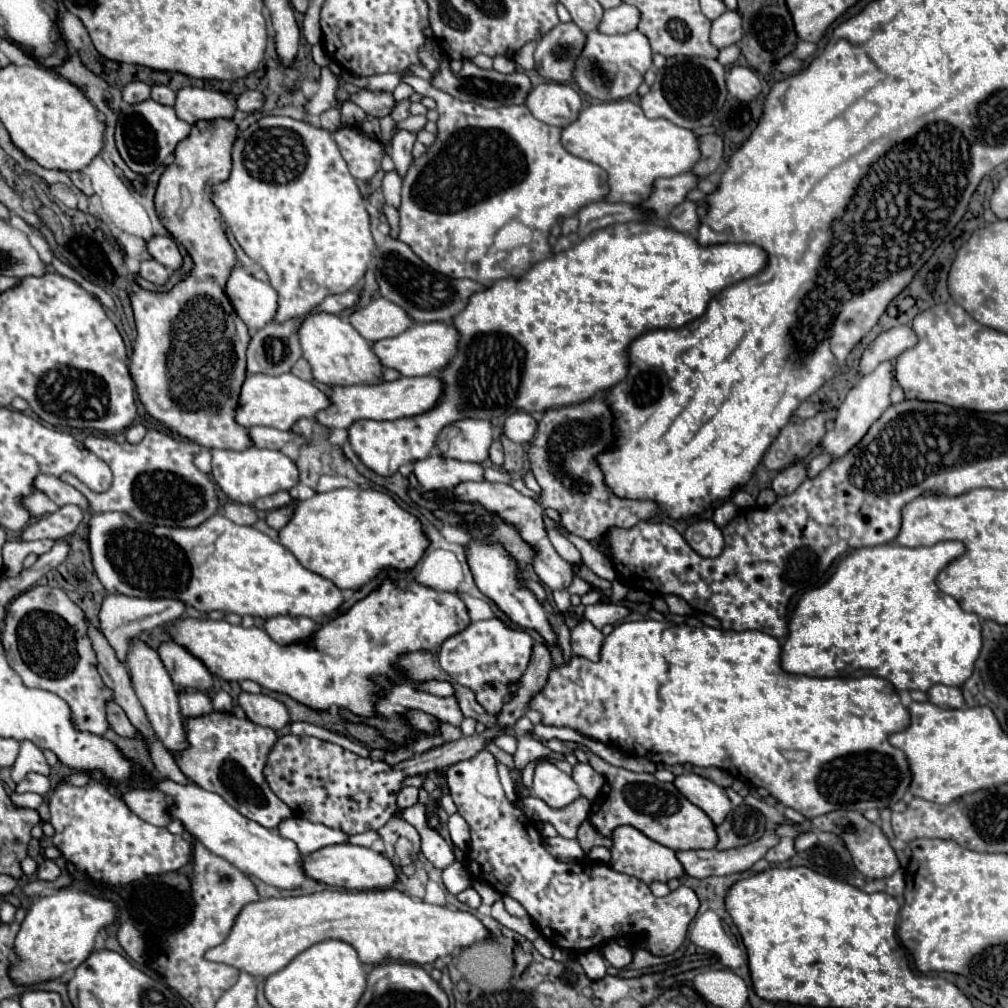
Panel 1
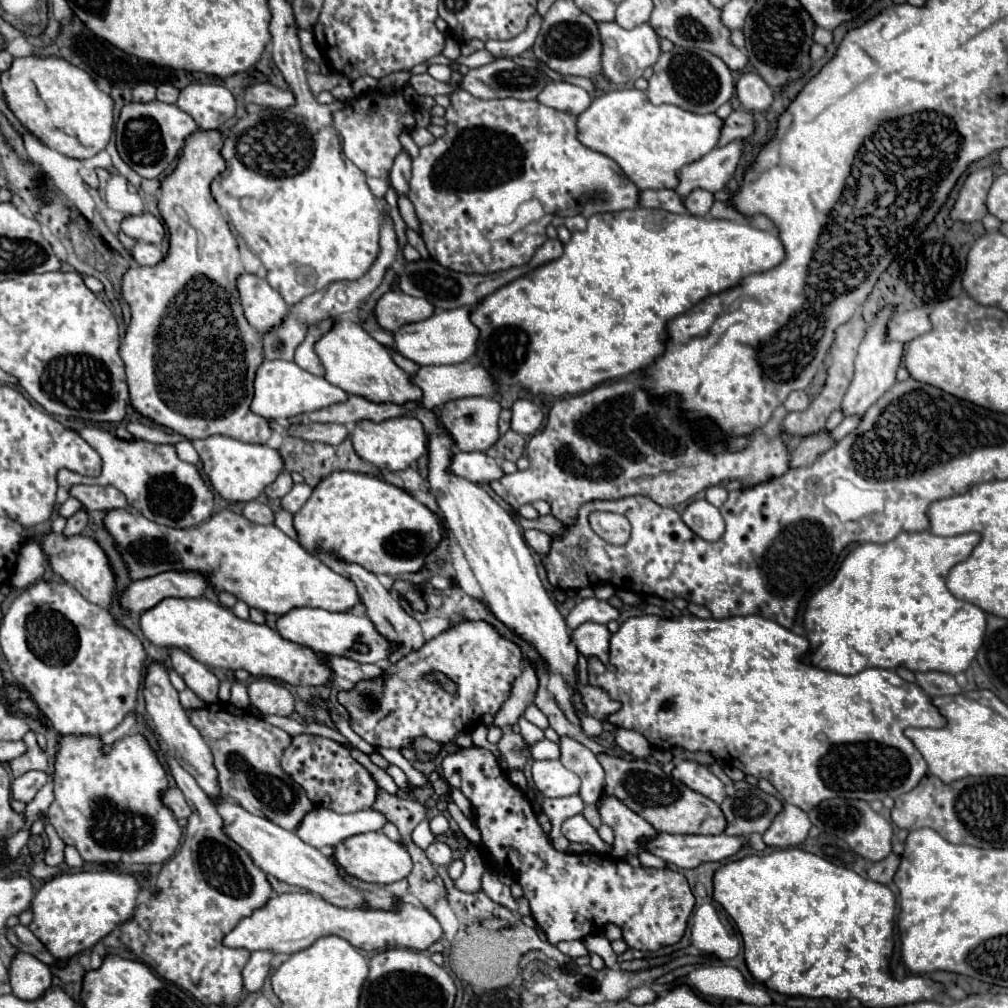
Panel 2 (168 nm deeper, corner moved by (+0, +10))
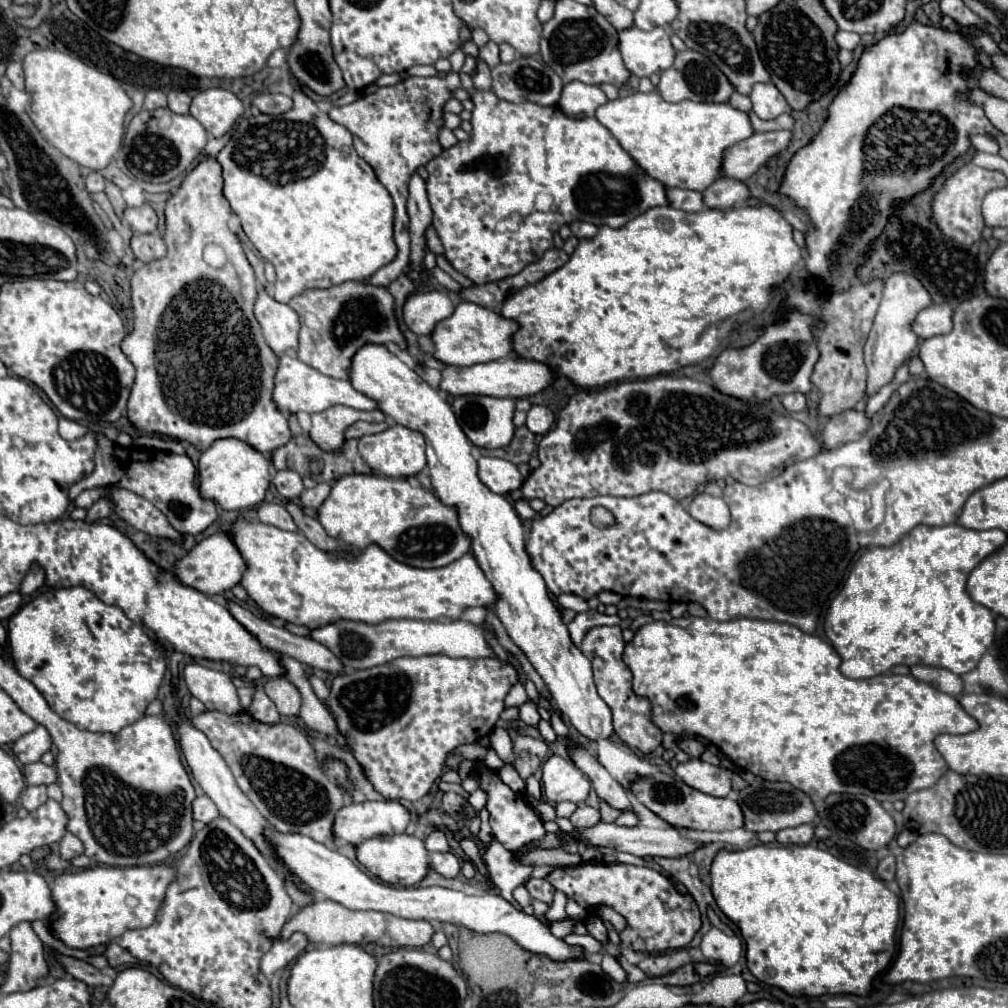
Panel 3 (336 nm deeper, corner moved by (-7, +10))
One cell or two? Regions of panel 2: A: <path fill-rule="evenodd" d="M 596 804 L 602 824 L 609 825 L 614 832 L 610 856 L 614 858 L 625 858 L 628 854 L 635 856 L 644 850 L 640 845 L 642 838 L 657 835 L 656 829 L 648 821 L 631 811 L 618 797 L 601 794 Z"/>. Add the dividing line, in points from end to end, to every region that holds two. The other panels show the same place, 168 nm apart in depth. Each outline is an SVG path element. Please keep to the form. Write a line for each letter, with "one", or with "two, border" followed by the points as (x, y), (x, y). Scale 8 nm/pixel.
A: one

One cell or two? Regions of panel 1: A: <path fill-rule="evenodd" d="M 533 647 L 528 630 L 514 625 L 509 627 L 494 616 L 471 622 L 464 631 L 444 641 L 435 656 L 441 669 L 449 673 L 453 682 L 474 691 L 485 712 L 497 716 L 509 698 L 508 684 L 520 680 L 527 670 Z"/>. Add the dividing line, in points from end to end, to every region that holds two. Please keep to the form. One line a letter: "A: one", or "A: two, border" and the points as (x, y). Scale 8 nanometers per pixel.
A: one

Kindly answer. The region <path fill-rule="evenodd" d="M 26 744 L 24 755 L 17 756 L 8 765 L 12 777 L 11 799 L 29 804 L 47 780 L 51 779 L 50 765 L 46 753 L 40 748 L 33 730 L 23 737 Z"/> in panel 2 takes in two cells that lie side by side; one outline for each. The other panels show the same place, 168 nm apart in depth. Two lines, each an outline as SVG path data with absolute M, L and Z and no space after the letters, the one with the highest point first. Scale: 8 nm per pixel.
M33 730L28 731L23 740L26 744L26 752L10 761L8 769L11 777L18 777L34 770L49 772L51 768L48 764L47 755L37 744Z
M37 770L28 771L28 773L18 777L12 777L10 788L11 799L29 804L37 796L39 790L47 783L47 780L50 779L51 775L49 772Z

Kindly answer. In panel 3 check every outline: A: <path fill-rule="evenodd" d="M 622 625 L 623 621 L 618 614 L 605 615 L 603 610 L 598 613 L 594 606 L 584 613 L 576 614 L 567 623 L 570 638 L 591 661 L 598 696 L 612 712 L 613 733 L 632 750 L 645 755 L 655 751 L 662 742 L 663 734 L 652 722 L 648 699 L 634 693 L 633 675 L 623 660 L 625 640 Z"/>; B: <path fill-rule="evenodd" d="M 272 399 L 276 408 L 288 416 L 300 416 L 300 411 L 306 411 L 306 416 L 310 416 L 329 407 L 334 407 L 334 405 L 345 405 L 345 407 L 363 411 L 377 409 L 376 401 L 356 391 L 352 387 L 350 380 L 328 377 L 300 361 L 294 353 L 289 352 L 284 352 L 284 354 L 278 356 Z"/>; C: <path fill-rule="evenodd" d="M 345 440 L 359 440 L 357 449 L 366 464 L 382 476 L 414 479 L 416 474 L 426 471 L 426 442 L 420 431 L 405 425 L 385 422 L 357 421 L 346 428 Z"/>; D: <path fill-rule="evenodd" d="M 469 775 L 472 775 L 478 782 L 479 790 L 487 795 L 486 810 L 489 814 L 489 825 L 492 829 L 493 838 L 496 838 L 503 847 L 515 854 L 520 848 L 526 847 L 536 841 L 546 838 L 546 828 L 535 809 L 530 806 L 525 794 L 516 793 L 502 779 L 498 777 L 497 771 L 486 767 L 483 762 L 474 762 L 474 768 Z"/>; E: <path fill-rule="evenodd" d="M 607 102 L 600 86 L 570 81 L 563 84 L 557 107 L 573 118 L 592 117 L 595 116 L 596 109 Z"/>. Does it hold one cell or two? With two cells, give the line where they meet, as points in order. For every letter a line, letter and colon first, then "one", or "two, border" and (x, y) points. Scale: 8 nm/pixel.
A: two, border (621, 626), (594, 626), (581, 639), (579, 646)
B: one
C: two, border (390, 425), (379, 432), (365, 434), (359, 440)
D: one
E: one

